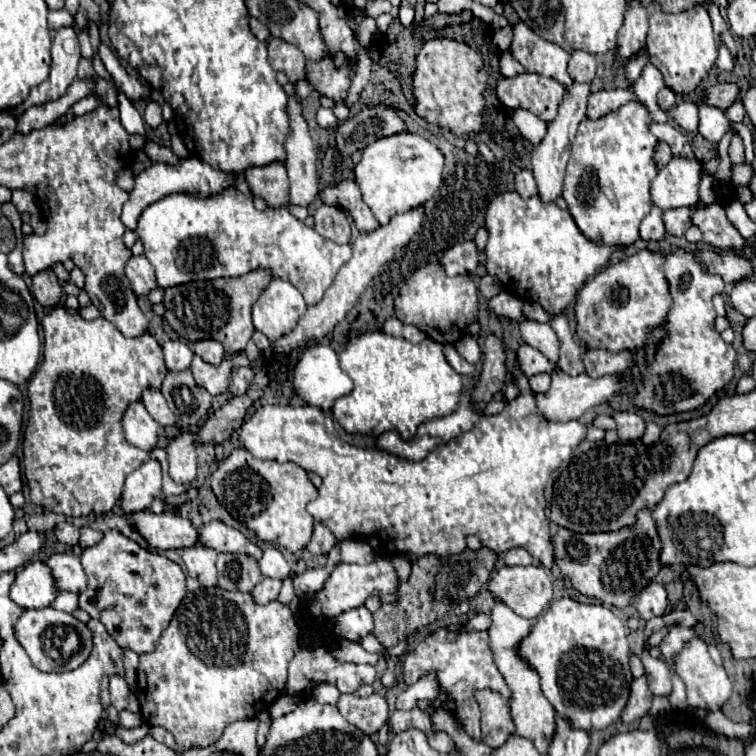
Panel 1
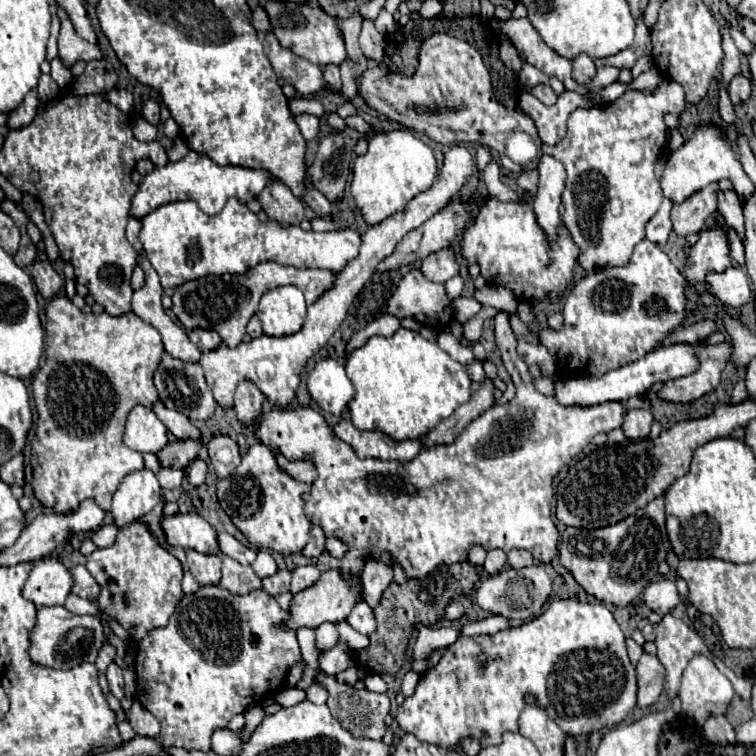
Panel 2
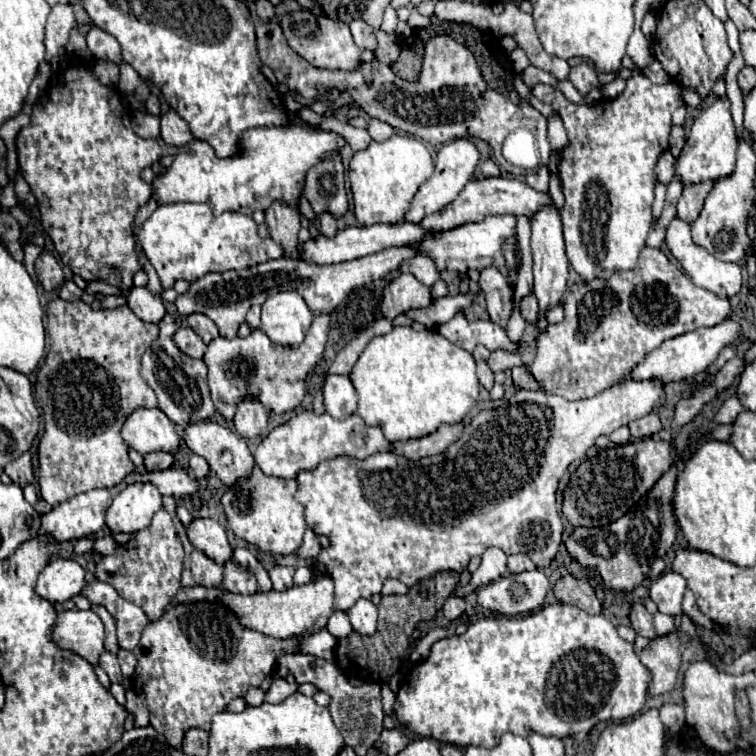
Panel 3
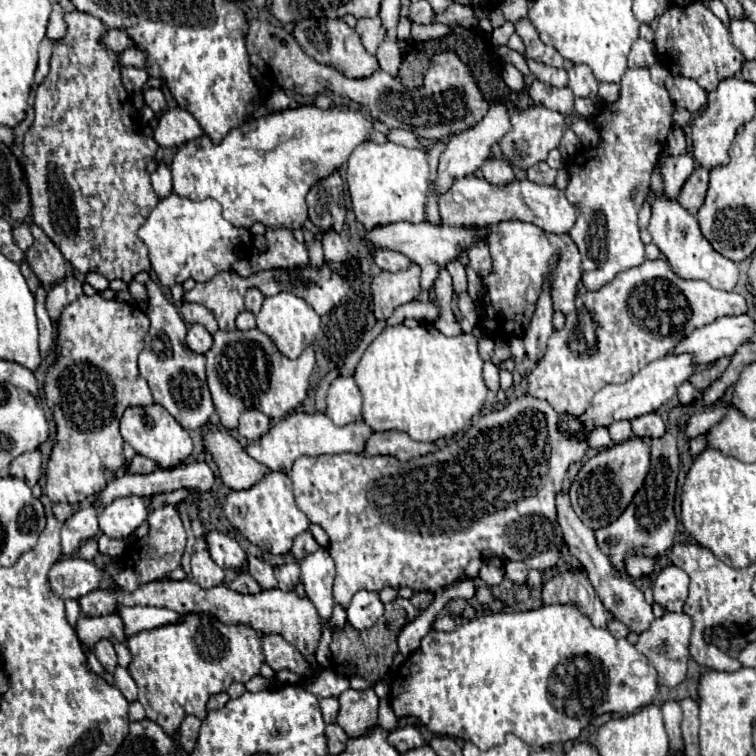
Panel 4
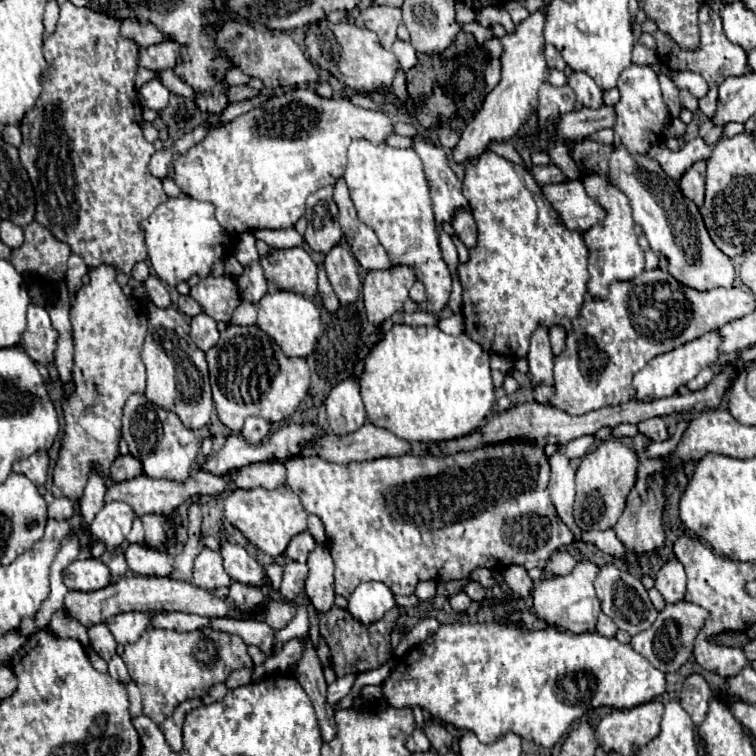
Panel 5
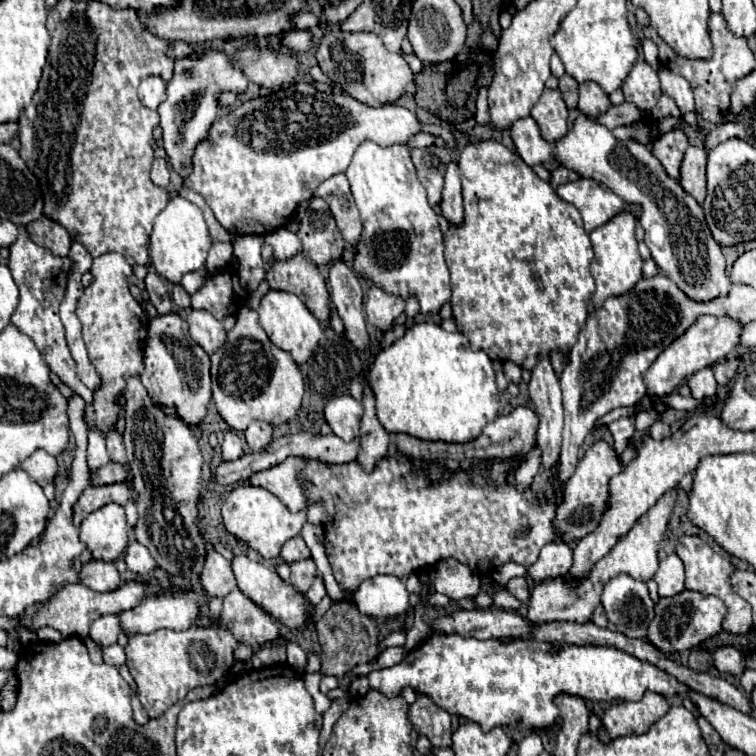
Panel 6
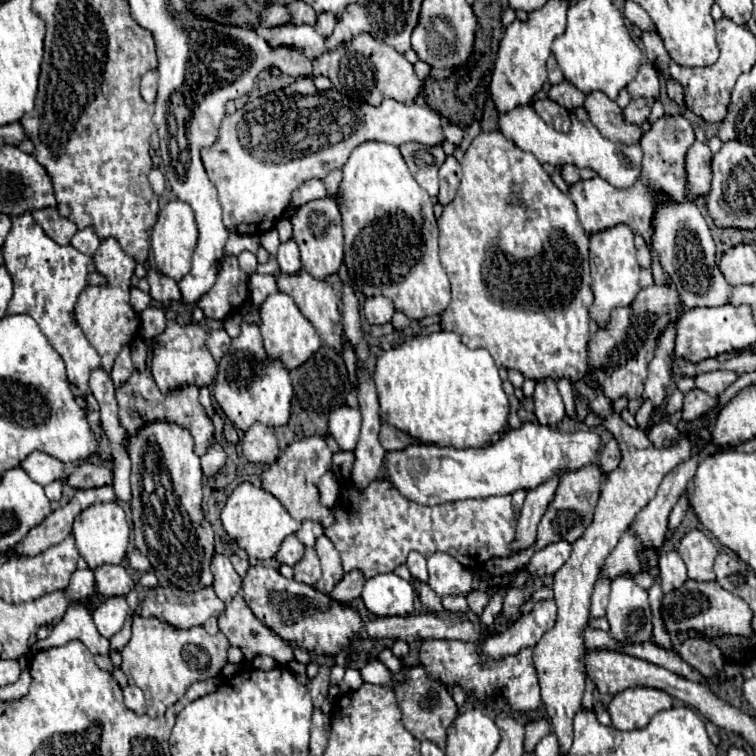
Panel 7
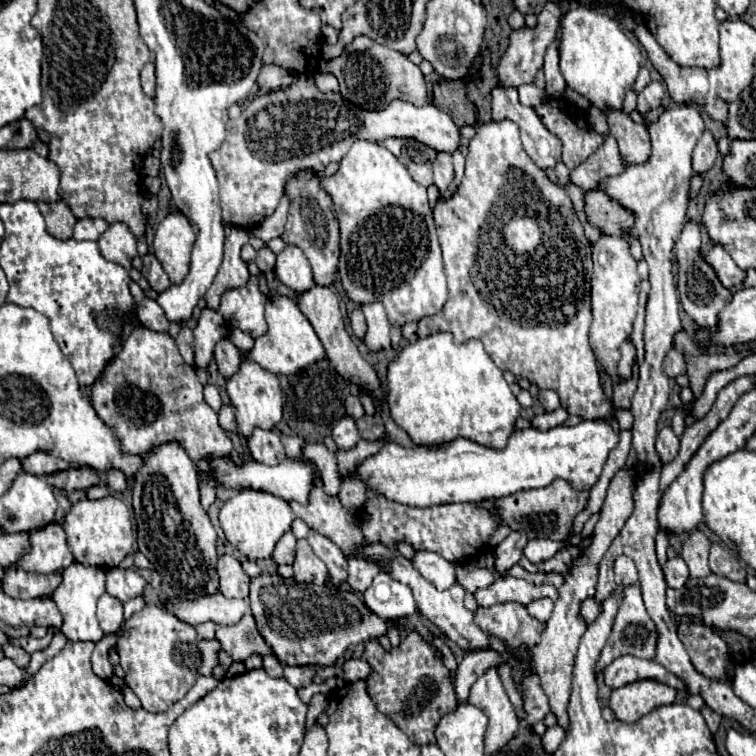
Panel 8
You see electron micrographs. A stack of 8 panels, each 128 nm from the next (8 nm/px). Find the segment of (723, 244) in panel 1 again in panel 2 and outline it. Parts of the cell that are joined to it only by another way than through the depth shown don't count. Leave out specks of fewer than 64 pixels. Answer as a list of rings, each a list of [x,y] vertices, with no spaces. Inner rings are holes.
[[[728,228],[728,238],[732,240],[732,260],[736,260],[740,266],[744,266],[744,244],[742,244],[742,240],[730,228]]]

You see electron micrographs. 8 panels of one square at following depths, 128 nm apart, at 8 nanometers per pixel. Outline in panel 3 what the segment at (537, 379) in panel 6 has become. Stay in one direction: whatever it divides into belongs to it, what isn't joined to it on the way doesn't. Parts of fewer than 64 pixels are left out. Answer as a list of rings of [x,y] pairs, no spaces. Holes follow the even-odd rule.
[[[544,208],[544,212],[538,212],[532,218],[532,238],[530,238],[530,246],[532,246],[532,256],[534,256],[534,296],[538,300],[540,306],[540,316],[536,322],[532,322],[532,326],[538,332],[546,332],[548,328],[548,320],[546,320],[546,312],[554,306],[560,304],[562,294],[566,292],[566,280],[568,280],[568,258],[564,252],[564,236],[562,236],[562,222],[560,222],[560,214],[556,212],[556,208]],[[632,604],[628,618],[630,618],[630,624],[636,630],[636,634],[646,636],[646,638],[656,636],[656,630],[652,624],[652,614],[648,614],[648,610],[642,604]]]

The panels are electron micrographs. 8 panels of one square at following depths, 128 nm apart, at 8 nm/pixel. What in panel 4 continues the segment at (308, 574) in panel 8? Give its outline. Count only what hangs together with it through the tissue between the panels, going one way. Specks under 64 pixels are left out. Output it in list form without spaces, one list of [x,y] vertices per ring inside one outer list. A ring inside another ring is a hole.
[[[296,562],[284,564],[284,566],[276,566],[274,572],[276,572],[276,578],[280,582],[280,590],[284,590],[284,592],[294,590],[294,586],[300,580],[300,566]]]

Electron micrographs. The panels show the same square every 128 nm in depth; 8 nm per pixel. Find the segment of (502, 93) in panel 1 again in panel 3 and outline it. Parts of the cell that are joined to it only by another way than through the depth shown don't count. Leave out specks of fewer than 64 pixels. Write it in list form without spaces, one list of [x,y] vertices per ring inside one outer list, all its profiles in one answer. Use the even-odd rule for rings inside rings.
[[[536,84],[534,86],[534,96],[542,102],[552,102],[554,100],[554,88],[548,84]]]

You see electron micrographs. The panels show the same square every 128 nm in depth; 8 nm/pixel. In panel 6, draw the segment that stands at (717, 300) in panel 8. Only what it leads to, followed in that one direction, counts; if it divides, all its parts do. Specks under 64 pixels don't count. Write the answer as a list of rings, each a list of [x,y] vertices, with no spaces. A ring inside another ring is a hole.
[[[578,112],[578,118],[570,126],[568,134],[556,142],[546,142],[542,138],[540,126],[532,116],[520,118],[510,126],[510,138],[516,146],[516,152],[522,156],[526,164],[544,164],[544,162],[560,162],[570,170],[578,172],[584,178],[592,178],[620,198],[628,202],[636,202],[642,206],[640,224],[646,230],[646,246],[652,252],[658,268],[692,300],[696,302],[710,302],[718,296],[726,296],[732,282],[726,274],[726,262],[718,242],[712,238],[710,228],[704,220],[702,206],[684,192],[684,188],[672,180],[662,164],[652,156],[652,152],[634,140],[616,140],[612,132],[590,120],[586,114]],[[702,244],[706,246],[704,266],[706,272],[702,274]]]

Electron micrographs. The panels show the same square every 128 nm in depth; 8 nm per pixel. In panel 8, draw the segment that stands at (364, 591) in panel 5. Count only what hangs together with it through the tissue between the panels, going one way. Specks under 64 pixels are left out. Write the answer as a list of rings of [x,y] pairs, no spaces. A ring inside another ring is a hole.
[[[380,572],[374,578],[372,586],[364,592],[364,604],[370,608],[372,614],[384,620],[398,620],[416,612],[412,590],[392,580],[384,572]]]

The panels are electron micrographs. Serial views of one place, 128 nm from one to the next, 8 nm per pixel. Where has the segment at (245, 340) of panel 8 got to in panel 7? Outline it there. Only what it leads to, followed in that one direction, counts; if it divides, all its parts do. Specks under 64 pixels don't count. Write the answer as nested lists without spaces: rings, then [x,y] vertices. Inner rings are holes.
[[[232,315],[224,322],[204,318],[202,322],[188,324],[188,326],[178,326],[170,320],[166,330],[154,340],[156,348],[154,348],[154,358],[152,358],[152,376],[158,384],[158,388],[162,392],[168,392],[168,390],[174,390],[174,388],[182,388],[184,384],[194,384],[198,388],[210,386],[210,382],[216,378],[216,362],[206,348],[206,338],[212,330],[218,330],[222,326],[231,338],[235,338],[240,333],[240,323]]]

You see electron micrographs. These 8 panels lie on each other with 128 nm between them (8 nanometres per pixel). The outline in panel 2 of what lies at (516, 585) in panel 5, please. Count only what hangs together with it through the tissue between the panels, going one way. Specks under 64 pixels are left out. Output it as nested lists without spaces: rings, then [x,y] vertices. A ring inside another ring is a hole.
[[[510,550],[508,552],[508,564],[512,568],[526,568],[534,564],[534,558],[528,550]]]

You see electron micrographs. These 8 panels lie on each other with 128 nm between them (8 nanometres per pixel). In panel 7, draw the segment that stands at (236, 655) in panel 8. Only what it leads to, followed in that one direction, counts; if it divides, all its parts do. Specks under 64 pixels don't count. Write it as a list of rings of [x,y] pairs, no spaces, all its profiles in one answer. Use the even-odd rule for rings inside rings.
[[[242,596],[226,604],[224,614],[218,618],[218,628],[228,638],[230,646],[242,650],[246,660],[266,654],[284,666],[294,658],[292,646],[260,622]]]

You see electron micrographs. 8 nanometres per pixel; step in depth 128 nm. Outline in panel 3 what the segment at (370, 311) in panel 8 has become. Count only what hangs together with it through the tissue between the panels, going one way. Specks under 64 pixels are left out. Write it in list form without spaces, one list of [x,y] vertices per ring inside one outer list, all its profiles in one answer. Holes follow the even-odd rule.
[[[400,274],[384,288],[382,314],[384,318],[394,320],[398,314],[404,314],[410,308],[420,308],[430,304],[430,290],[426,284],[418,282],[412,274]]]

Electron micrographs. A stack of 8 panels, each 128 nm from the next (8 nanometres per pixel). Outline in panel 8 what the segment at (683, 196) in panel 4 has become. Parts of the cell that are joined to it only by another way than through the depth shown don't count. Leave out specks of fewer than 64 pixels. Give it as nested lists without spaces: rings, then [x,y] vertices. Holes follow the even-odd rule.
[[[706,130],[702,134],[702,138],[698,140],[698,144],[694,148],[694,154],[692,154],[692,168],[694,168],[694,172],[708,172],[712,168],[716,156],[718,156],[716,140],[714,140],[712,132]]]

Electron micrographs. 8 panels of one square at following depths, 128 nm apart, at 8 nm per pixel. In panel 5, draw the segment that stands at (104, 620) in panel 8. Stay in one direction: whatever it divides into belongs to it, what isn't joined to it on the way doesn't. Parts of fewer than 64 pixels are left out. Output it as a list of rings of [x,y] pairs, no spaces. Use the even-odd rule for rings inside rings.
[[[104,622],[94,624],[92,628],[88,628],[88,636],[90,636],[90,646],[108,662],[112,658],[112,652],[116,652],[116,640],[108,630],[108,626]]]

